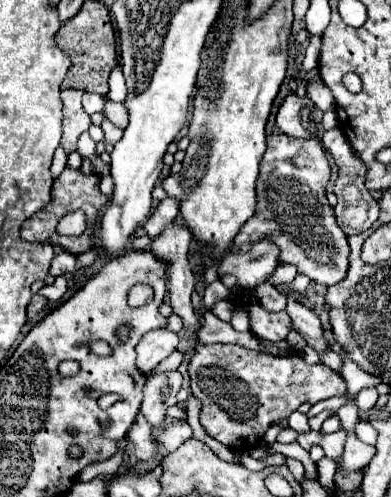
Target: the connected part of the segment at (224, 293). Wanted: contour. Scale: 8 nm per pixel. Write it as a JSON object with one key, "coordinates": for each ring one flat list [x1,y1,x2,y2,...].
{"coordinates":[[216,279,214,283,209,284,205,289,205,308,212,310,217,302,221,299,227,299,228,296,229,289,219,279]]}

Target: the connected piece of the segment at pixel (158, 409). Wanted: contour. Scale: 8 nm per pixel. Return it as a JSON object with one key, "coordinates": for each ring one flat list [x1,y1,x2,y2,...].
{"coordinates":[[165,372,147,376,145,396,141,402,141,414,153,428,161,428,167,408,177,404,177,392,181,388,181,372]]}

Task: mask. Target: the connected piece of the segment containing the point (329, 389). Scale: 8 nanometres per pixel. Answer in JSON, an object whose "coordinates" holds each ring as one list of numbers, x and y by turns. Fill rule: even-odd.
{"coordinates":[[195,342,191,360,187,366,189,378,191,378,191,392,203,402,201,406,201,424,203,428,219,442,223,442,231,450,247,450,255,446,271,424,281,422,283,418,289,418,293,410,297,410,303,402,317,404,319,400,331,398,331,396,343,396,345,394,345,382,343,378,331,370,325,364,307,364,299,354,291,356,273,356,255,352,237,344,201,344]]}

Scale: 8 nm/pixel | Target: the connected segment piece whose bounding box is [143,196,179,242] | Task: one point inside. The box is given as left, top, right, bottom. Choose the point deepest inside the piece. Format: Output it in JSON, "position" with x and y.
{"position":[166,213]}

